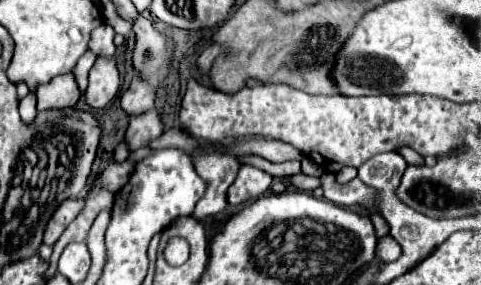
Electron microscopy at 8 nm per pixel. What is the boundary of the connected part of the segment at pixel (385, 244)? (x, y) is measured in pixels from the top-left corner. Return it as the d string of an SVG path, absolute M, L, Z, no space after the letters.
M387 235L377 243L377 257L381 257L383 261L397 261L401 257L401 245Z

